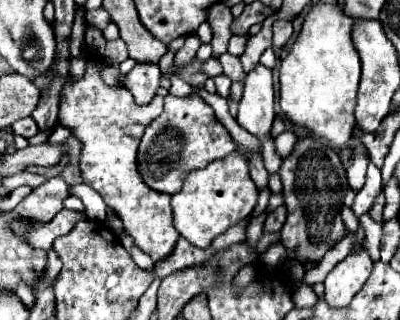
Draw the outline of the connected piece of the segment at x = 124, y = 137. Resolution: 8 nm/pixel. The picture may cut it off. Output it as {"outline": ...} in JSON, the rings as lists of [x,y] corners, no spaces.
{"outline":[[[90,55],[86,61],[86,71],[80,79],[72,77],[72,73],[64,77],[58,103],[58,121],[82,143],[78,161],[82,183],[90,185],[102,195],[104,203],[118,213],[124,229],[134,237],[134,243],[156,263],[170,255],[170,249],[180,235],[172,225],[170,195],[154,191],[144,183],[138,171],[136,155],[146,125],[162,113],[162,97],[156,95],[148,105],[138,105],[126,87],[112,87],[104,83],[102,69],[104,61]]]}

